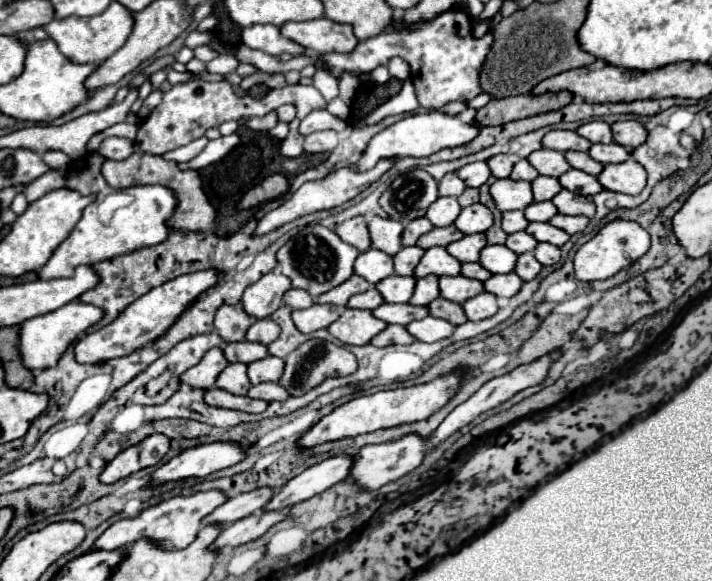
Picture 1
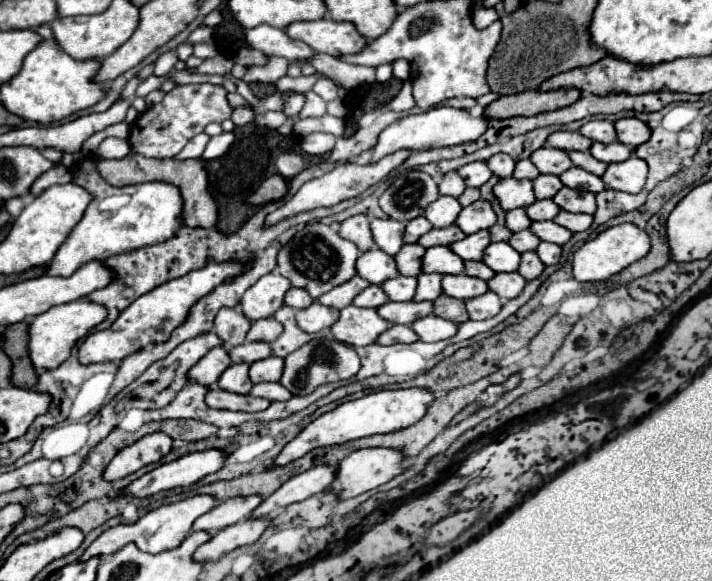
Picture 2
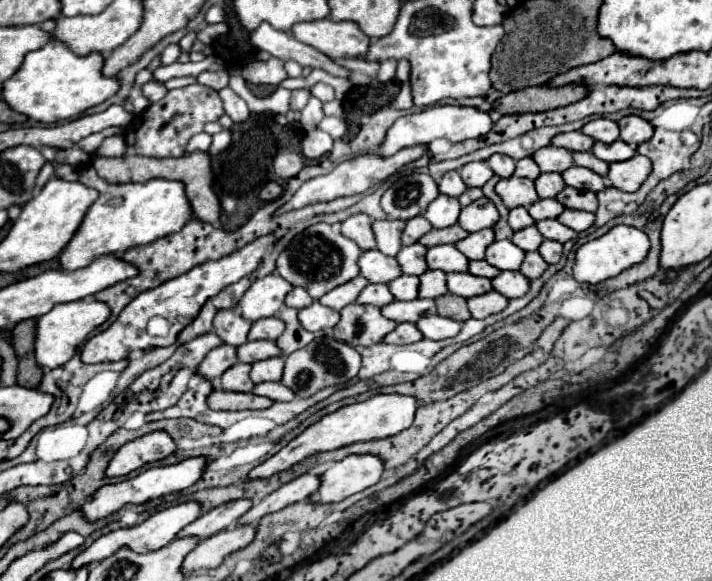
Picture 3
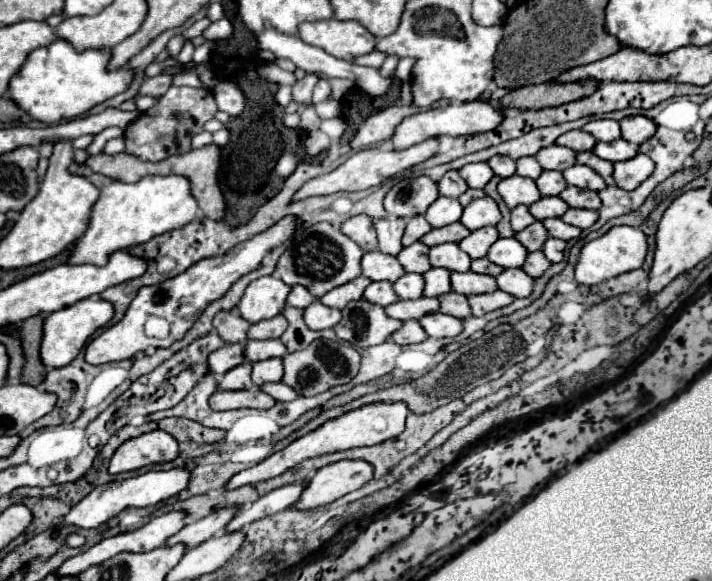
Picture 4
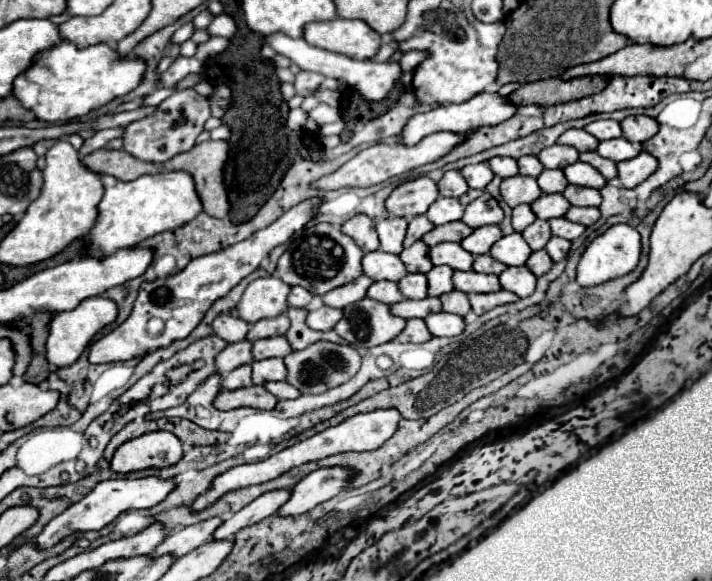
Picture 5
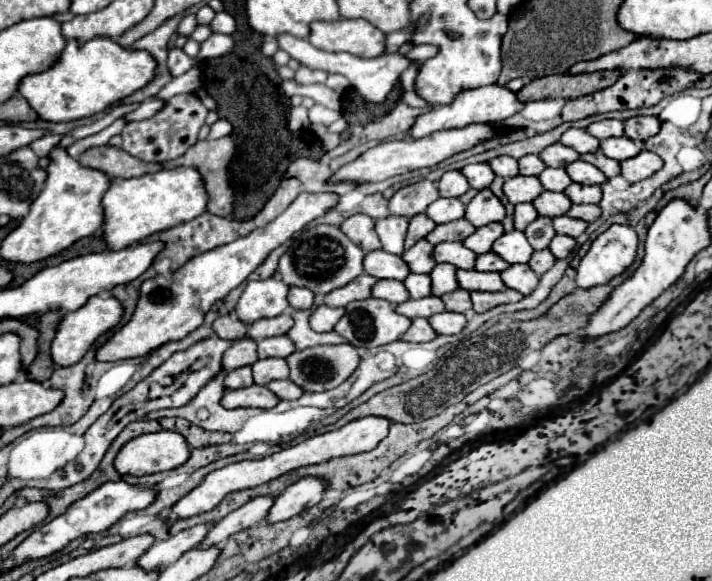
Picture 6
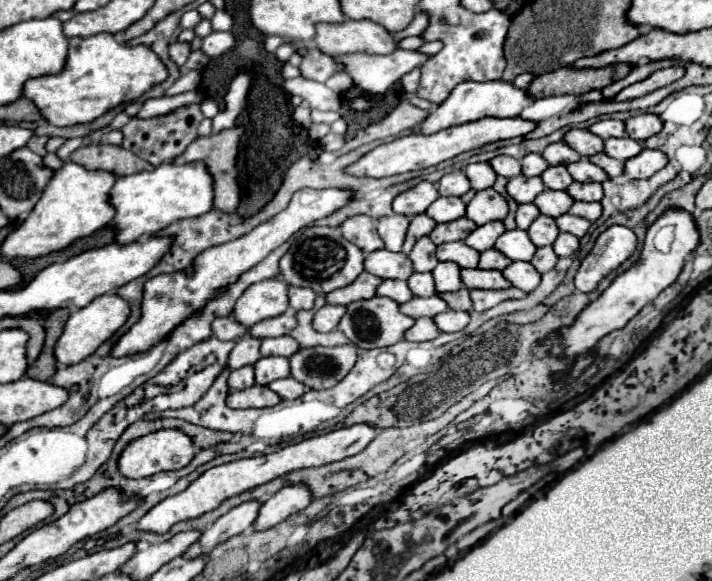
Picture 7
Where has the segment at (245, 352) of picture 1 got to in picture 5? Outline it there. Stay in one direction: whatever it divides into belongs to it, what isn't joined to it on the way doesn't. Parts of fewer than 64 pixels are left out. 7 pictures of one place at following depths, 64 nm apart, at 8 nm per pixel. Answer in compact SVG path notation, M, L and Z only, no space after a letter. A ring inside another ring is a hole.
M272 336L272 338L264 338L264 340L252 342L254 360L266 360L266 358L274 358L274 356L284 358L290 352L292 352L292 348L282 336Z

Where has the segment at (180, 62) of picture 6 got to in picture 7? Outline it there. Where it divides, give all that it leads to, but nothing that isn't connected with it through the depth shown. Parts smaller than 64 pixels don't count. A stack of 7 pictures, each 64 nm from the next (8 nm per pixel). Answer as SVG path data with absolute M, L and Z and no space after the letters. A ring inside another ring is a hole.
M182 42L170 44L170 58L178 68L182 68L186 64L188 56L190 56L190 44L182 44Z

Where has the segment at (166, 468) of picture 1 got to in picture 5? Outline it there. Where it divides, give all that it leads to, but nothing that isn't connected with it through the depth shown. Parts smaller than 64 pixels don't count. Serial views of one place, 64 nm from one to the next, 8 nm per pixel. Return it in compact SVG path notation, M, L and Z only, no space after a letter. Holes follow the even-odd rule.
M144 476L144 478L118 478L118 480L106 480L100 482L84 500L72 504L68 510L64 510L60 516L48 522L48 526L42 530L42 534L36 536L36 542L40 548L50 548L58 544L62 538L66 538L72 532L88 532L88 530L102 530L106 524L110 524L118 514L126 510L140 510L140 508L152 508L160 504L172 490L176 488L176 482L172 478L158 478L158 476Z

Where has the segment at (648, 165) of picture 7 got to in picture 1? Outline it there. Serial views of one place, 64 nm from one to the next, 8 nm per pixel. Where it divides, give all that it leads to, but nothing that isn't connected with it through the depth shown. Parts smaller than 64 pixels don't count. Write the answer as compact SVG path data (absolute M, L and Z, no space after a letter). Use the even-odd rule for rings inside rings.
M628 158L620 164L608 164L596 176L604 190L622 192L622 194L640 194L646 184L646 170L634 160Z

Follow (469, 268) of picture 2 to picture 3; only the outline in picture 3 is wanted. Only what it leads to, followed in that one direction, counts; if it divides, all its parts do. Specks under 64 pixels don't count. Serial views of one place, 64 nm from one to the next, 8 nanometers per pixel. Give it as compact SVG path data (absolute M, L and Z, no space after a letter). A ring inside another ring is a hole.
M472 260L470 264L468 264L468 272L470 274L474 274L474 276L484 276L484 278L494 278L494 276L498 276L500 274L500 270L498 268L494 268L494 266L490 266L486 260Z

